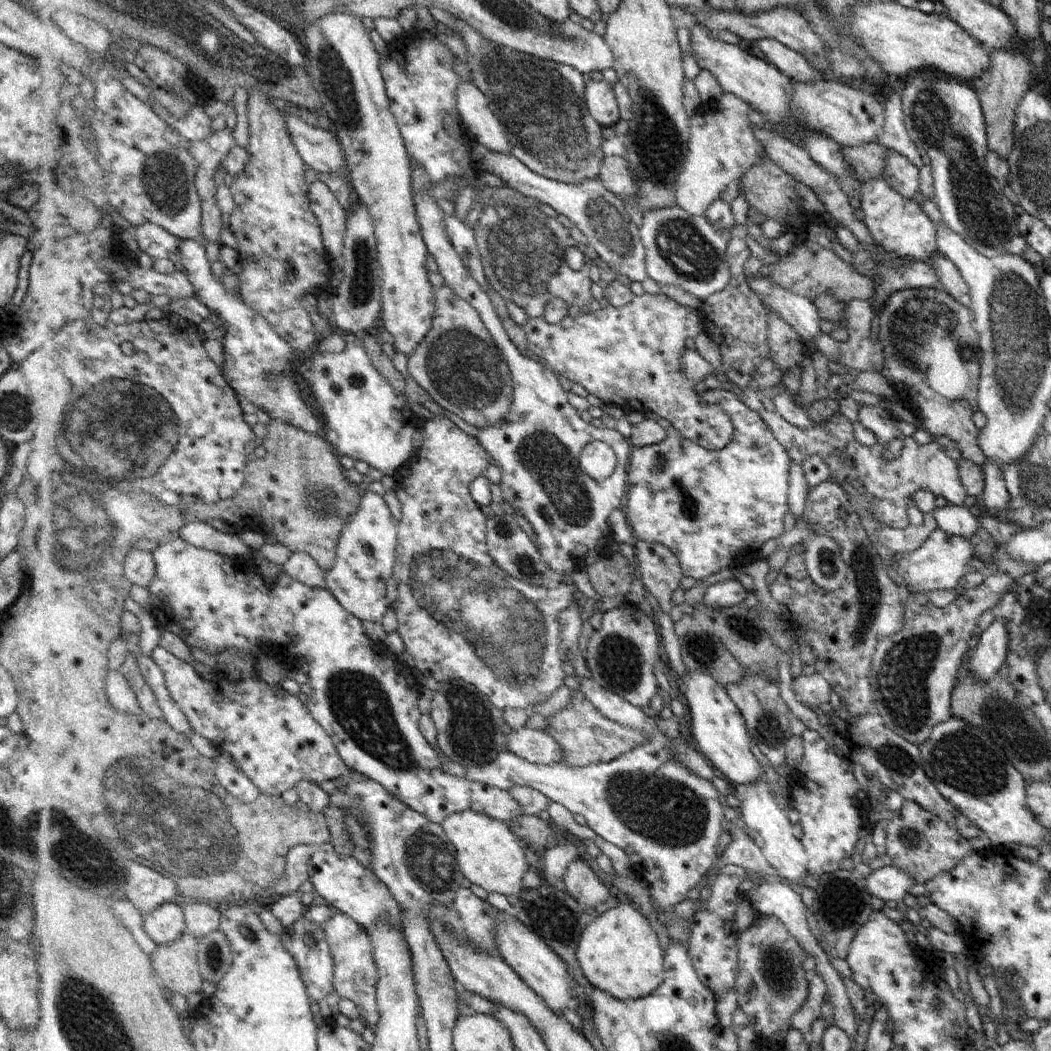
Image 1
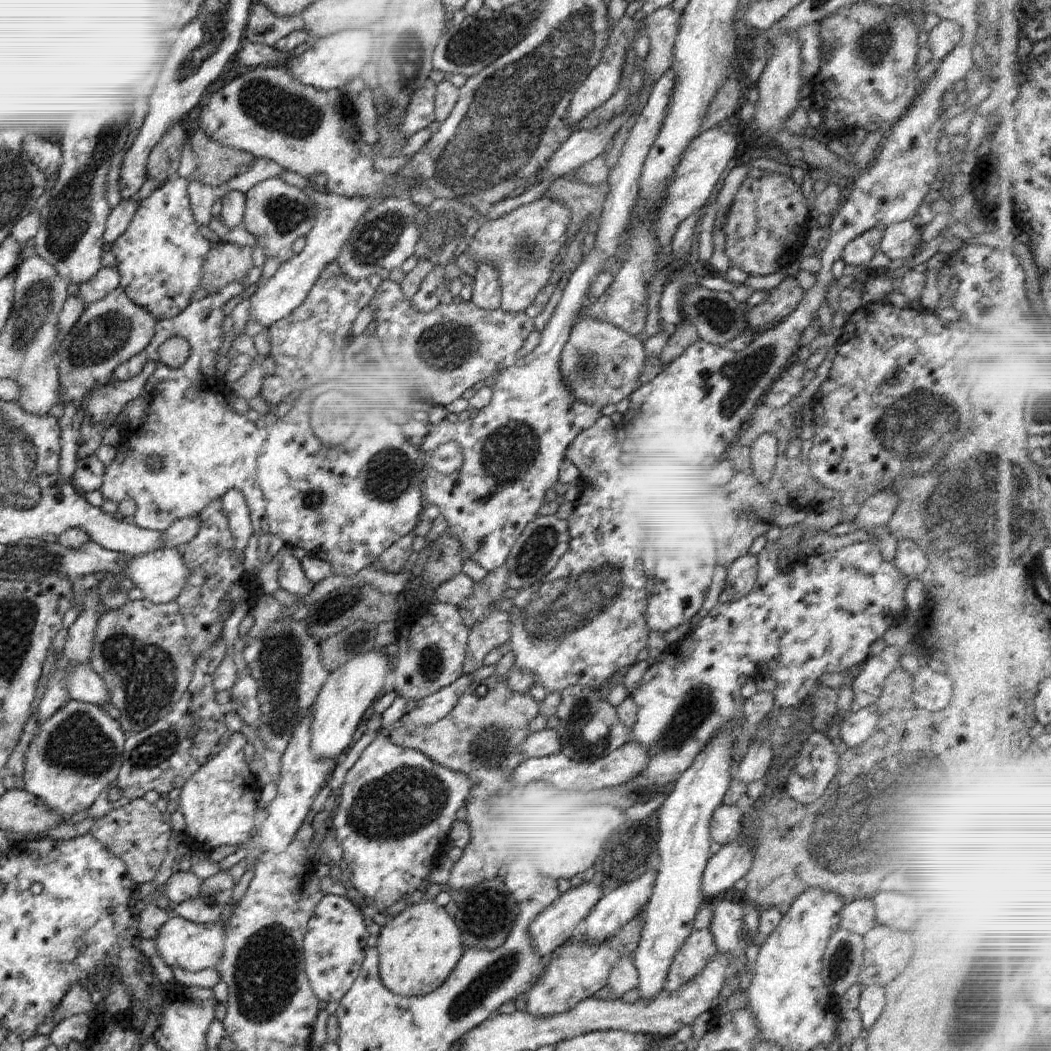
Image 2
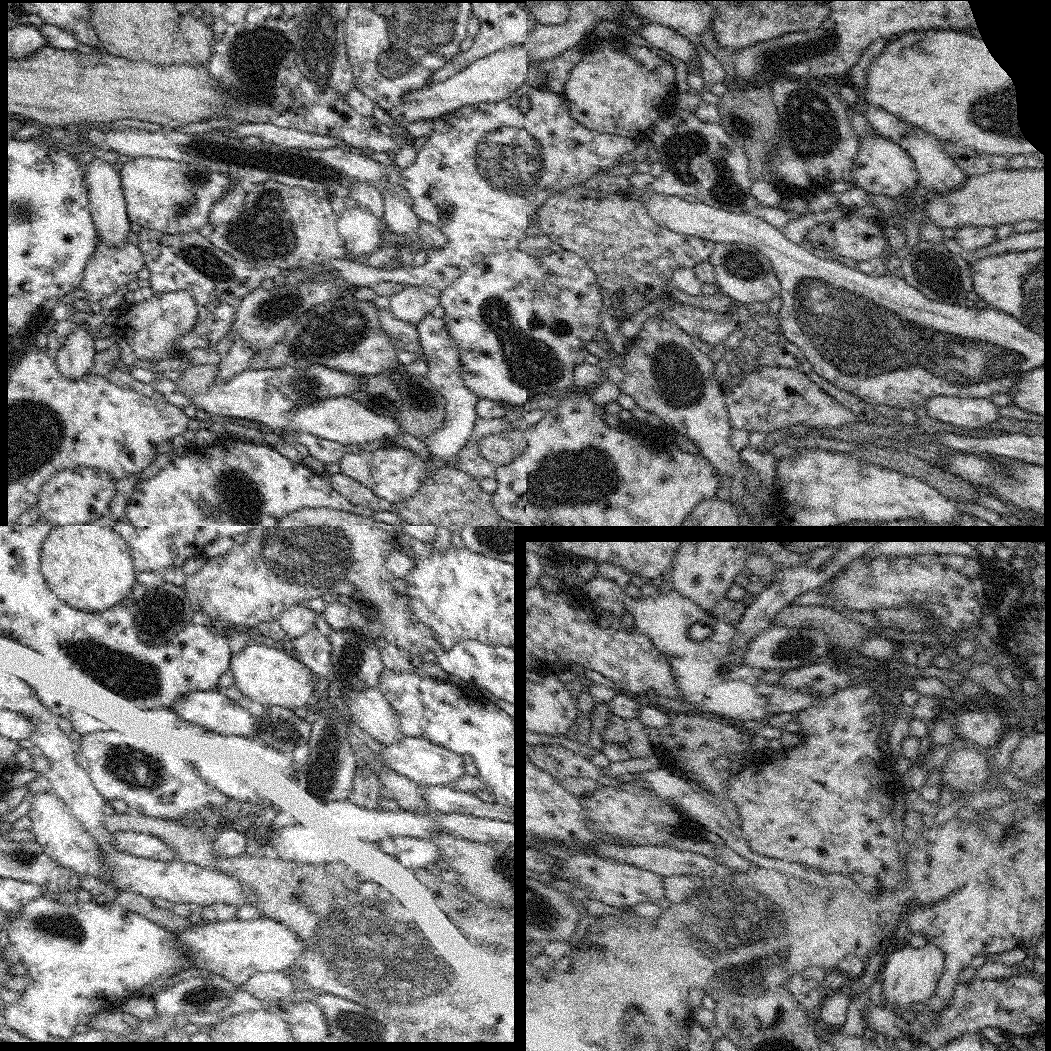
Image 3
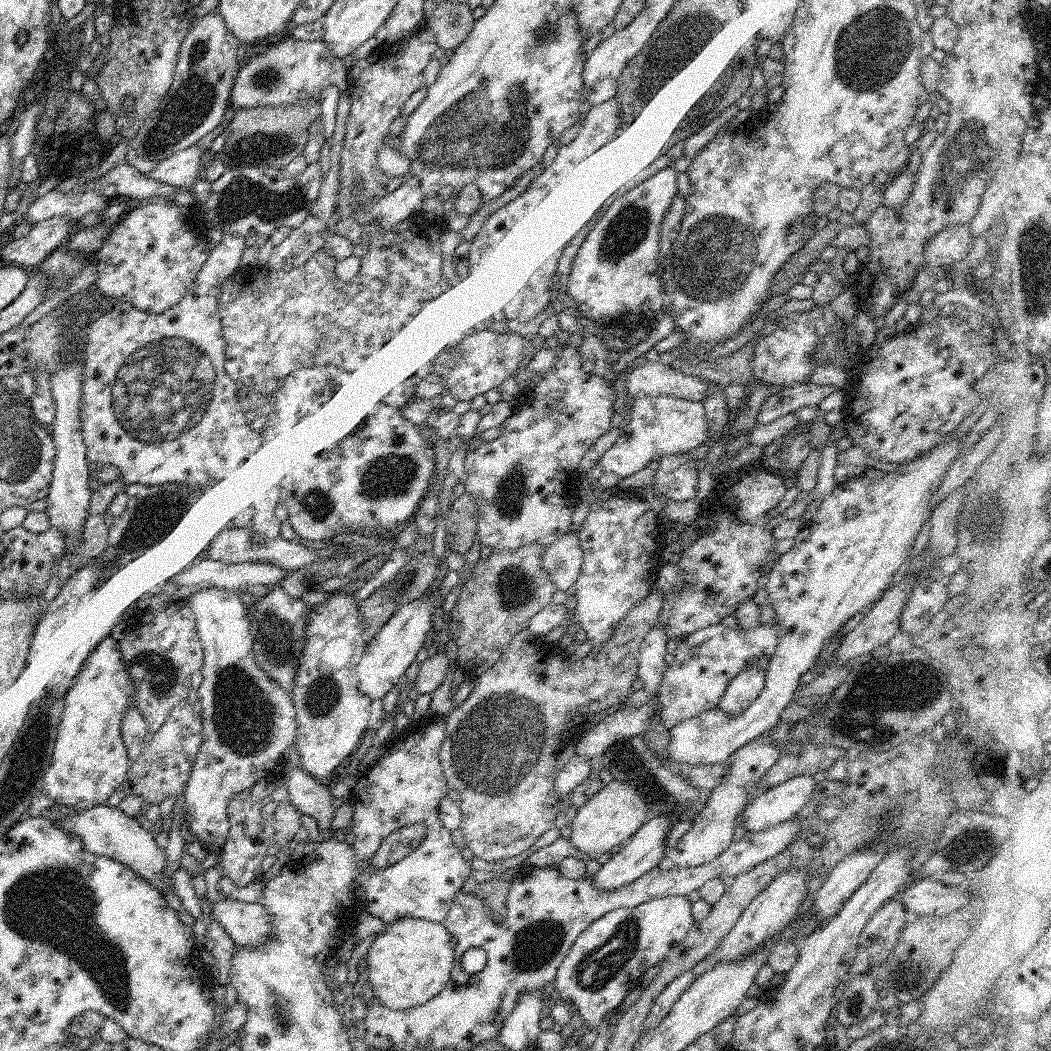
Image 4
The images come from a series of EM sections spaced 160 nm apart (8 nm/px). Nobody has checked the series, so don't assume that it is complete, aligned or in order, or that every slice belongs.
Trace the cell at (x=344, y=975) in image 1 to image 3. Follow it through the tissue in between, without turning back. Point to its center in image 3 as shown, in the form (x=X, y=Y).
(x=149, y=848)

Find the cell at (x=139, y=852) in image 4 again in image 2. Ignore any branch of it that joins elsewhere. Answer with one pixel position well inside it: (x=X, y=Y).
(x=18, y=811)

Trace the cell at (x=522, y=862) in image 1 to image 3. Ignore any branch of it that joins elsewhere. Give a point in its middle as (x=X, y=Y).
(x=272, y=676)

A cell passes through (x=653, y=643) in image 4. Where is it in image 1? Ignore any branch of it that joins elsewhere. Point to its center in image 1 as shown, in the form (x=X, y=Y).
(x=365, y=549)

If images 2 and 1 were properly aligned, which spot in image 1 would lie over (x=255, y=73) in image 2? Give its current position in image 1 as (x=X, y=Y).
(x=795, y=73)

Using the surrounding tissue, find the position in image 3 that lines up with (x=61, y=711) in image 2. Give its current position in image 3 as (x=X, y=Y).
(x=203, y=166)

